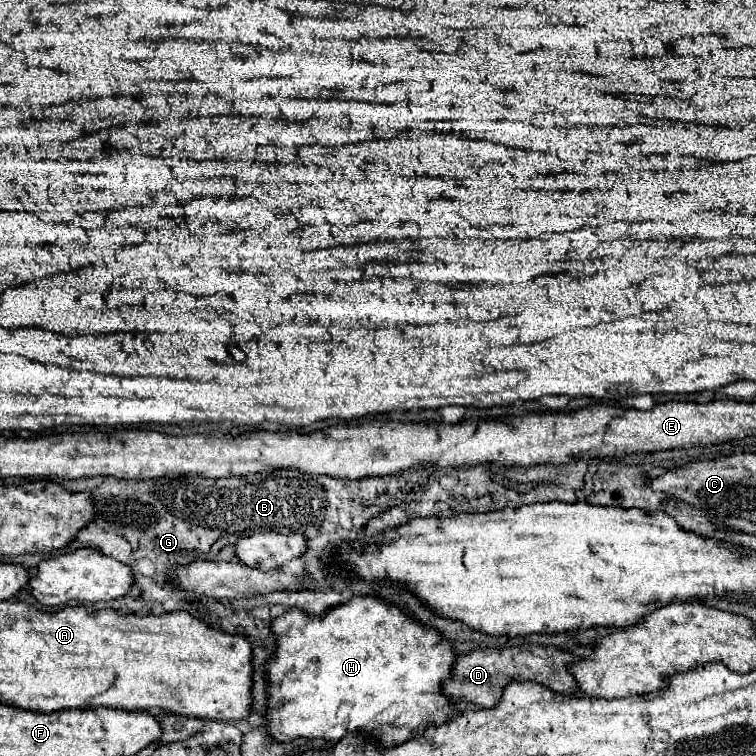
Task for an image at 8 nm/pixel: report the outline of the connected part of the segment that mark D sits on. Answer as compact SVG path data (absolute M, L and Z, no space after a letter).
M520 645L508 649L476 649L466 655L460 655L454 663L454 677L444 683L444 691L454 701L468 701L482 707L494 707L500 703L504 687L510 681L536 681L550 687L562 695L578 695L578 683L572 677L568 665L578 661L580 657L566 653L560 647L534 647L534 645Z

